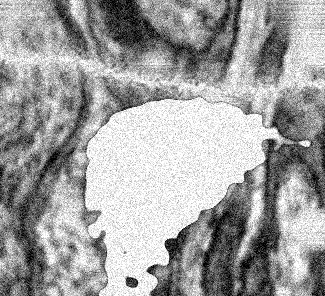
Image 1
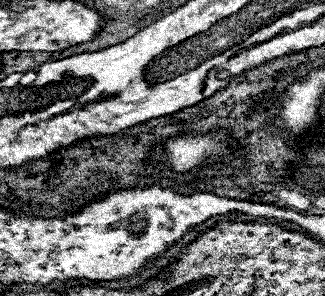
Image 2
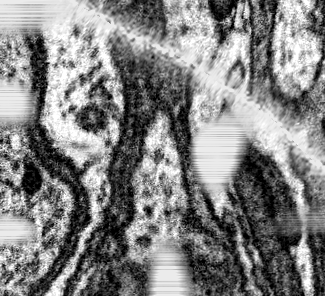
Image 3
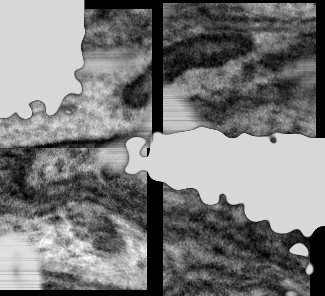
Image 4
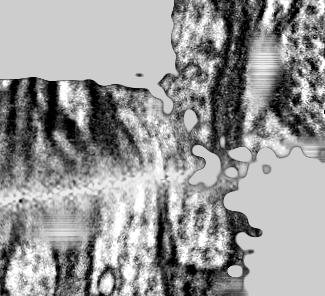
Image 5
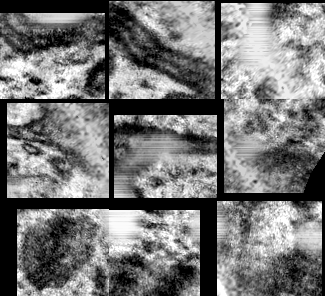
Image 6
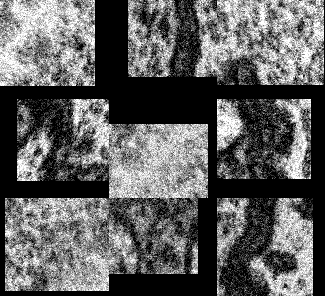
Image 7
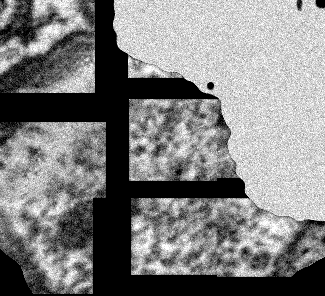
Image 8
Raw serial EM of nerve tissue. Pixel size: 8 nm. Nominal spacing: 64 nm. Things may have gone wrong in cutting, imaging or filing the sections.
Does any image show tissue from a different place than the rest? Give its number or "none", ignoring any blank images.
none

